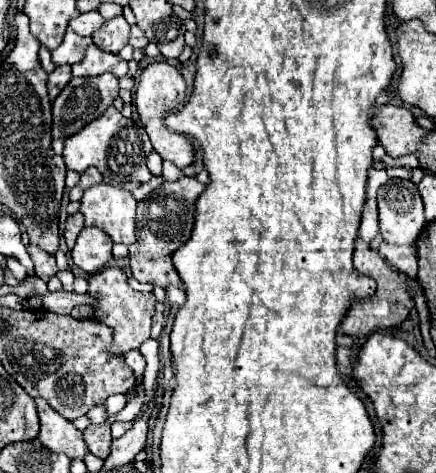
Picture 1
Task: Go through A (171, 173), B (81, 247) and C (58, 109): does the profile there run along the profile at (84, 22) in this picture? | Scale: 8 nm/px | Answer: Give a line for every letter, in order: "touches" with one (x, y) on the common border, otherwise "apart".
A: apart
B: apart
C: apart

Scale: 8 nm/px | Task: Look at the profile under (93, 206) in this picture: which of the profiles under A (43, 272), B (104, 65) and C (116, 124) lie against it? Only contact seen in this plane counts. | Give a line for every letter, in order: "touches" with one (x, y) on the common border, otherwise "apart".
A: apart
B: apart
C: touches (111, 184)

